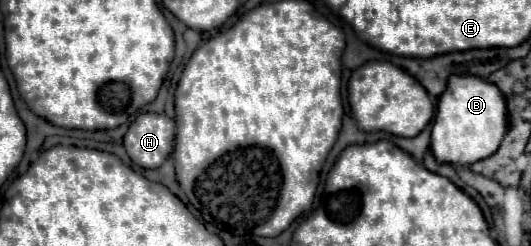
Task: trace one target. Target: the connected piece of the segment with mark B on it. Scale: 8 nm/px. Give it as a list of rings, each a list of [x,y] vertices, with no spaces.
[[[453,75],[445,93],[439,97],[437,115],[431,131],[431,151],[439,163],[469,167],[493,155],[507,133],[507,107],[501,91],[473,75]]]

